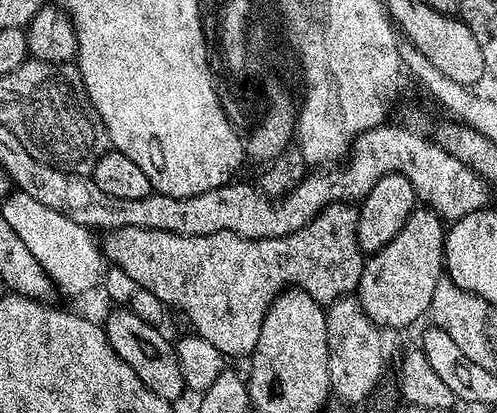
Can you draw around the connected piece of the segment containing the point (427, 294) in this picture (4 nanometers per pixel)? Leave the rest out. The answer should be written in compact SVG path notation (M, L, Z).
M419 206L405 226L401 226L393 242L366 257L357 299L367 317L380 329L407 328L414 320L428 315L433 302L433 289L445 274L444 243L444 221L430 208Z

